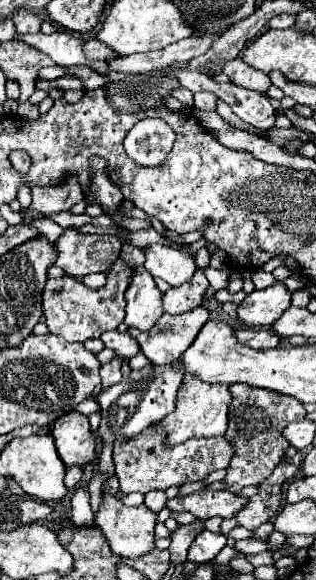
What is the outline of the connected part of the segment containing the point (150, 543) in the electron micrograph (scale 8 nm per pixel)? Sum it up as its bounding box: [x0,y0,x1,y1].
[96,491,156,557]

